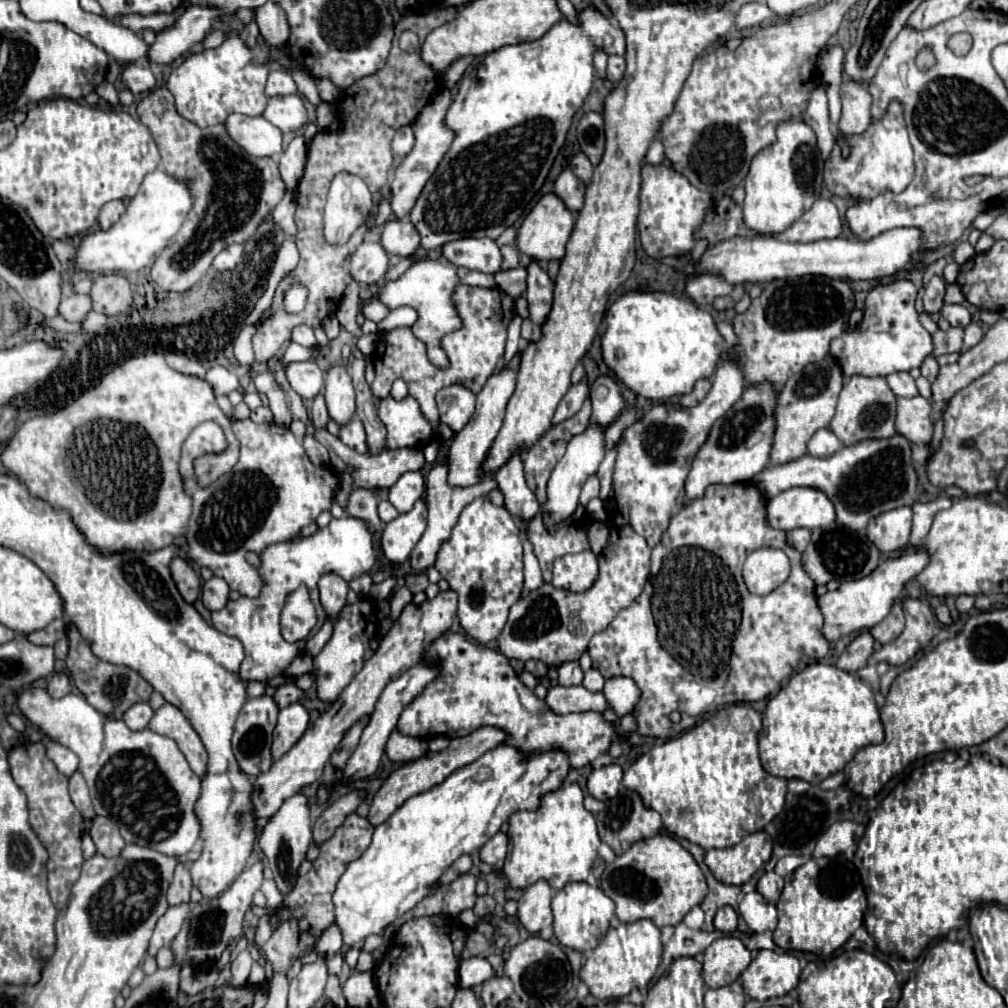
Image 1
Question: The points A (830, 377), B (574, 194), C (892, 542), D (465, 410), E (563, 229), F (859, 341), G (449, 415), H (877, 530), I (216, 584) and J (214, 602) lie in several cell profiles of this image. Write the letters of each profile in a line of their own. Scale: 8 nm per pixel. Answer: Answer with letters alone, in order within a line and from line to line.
A
B
C H
D G
E
F
I J

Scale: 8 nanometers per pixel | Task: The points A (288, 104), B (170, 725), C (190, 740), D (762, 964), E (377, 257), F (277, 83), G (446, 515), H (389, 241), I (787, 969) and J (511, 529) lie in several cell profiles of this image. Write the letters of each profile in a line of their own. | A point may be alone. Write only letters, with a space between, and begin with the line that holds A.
A
B C
D I
E
F
G
H
J

